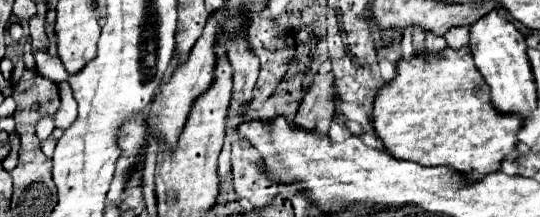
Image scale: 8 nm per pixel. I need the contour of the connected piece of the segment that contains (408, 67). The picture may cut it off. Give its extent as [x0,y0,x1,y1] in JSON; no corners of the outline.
[371,47,523,182]

